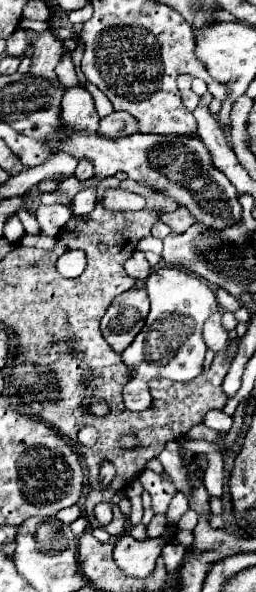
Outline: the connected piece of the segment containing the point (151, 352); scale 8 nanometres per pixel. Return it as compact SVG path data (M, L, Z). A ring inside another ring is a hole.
M161 267L151 273L145 281L145 291L151 301L151 311L143 331L135 341L121 353L123 363L129 367L129 381L135 379L139 387L139 371L145 367L147 379L171 379L171 381L191 381L203 371L203 359L207 345L203 343L203 323L219 311L213 289L199 277L185 273L177 267Z

